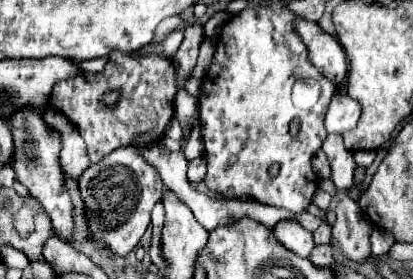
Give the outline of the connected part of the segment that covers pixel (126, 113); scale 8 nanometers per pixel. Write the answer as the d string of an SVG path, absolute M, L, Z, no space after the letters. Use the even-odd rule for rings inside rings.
M109 54L103 72L79 74L65 82L57 82L51 92L51 104L65 114L79 130L87 144L91 162L99 162L113 150L129 144L145 146L163 138L165 126L174 117L175 76L171 60L165 56L149 54L133 58L129 54ZM109 90L121 92L121 102L115 110L107 110L97 98Z

